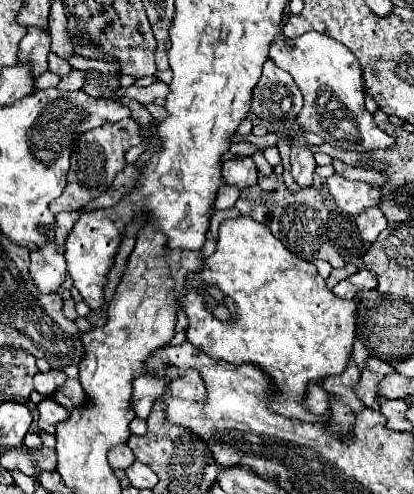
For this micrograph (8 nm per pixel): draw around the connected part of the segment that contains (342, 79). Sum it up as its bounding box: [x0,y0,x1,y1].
[269,31,395,151]

